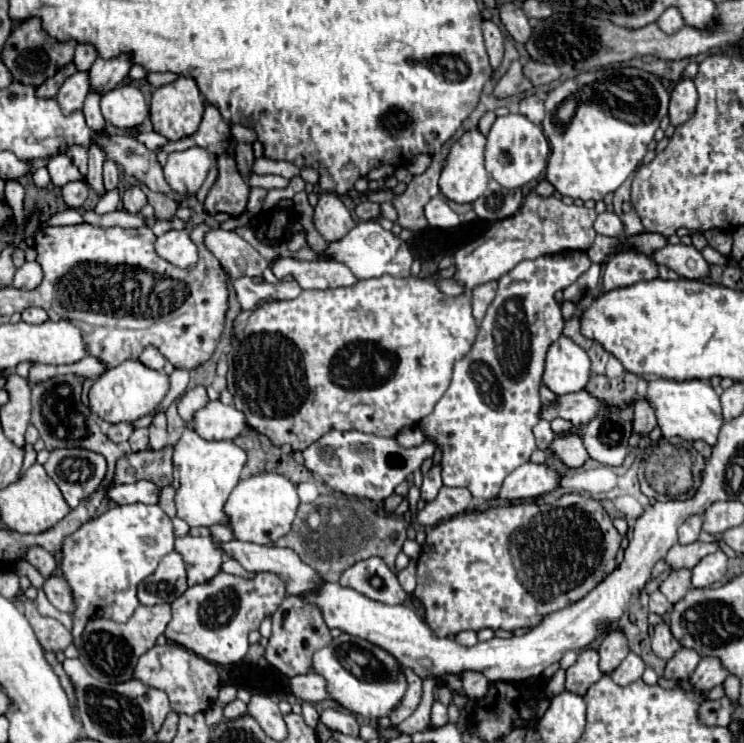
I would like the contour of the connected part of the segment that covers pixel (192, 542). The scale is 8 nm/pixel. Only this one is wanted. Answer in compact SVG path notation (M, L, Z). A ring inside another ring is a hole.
M180 536L176 538L176 550L182 552L186 560L190 586L212 580L222 572L222 564L230 560L226 550L222 548L222 540L214 536Z

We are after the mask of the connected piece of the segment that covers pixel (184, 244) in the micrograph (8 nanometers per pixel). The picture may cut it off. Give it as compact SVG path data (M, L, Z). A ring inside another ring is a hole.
M170 230L170 232L162 234L154 242L154 250L160 258L168 260L170 264L174 264L178 268L190 268L198 260L198 252L196 252L192 240L188 238L186 230L182 230L182 232Z

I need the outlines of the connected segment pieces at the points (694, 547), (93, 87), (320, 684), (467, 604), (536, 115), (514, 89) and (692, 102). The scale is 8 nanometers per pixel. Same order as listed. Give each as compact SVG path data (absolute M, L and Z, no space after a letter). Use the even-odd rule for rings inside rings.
M692 542L692 544L676 544L670 548L670 552L666 554L666 564L670 568L694 568L704 556L718 552L720 546L714 542Z
M118 56L112 60L98 58L90 68L90 92L106 94L114 90L126 76L132 66L130 56Z
M314 672L290 678L288 690L292 696L296 696L298 700L304 700L304 702L320 702L320 700L328 698L326 680L322 680L322 676L314 674Z
M564 494L552 506L550 504L540 506L536 502L524 502L524 504L496 506L496 508L488 508L488 510L466 510L466 512L462 512L458 516L452 516L446 522L440 522L432 530L428 530L426 542L424 542L420 558L418 558L418 586L416 586L414 594L424 602L426 620L428 620L430 628L434 628L434 632L438 636L448 638L448 636L456 636L462 630L476 630L478 632L482 628L492 628L492 630L496 630L496 628L502 628L502 630L534 628L534 626L540 624L540 620L546 614L556 612L558 608L564 608L568 604L578 602L582 596L586 596L586 592L590 592L590 588L598 586L616 568L616 552L620 548L620 540L622 540L622 536L614 528L612 518L608 516L608 512L600 504L600 500L586 498L582 494Z
M536 94L526 96L520 100L520 114L524 114L528 120L532 120L534 124L540 124L544 118L544 104L540 102L540 98Z
M512 62L512 66L508 68L508 72L500 78L500 82L494 88L494 94L498 98L506 98L506 96L514 96L520 92L526 92L532 88L532 82L524 76L524 68L520 62Z
M682 78L670 94L670 112L668 114L670 114L672 126L680 126L686 120L690 120L694 116L696 104L698 104L698 92L694 86L694 80Z

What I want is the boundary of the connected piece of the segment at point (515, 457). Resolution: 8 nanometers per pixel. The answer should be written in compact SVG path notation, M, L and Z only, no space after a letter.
M562 252L558 256L542 256L538 260L524 260L498 280L496 298L492 300L484 320L478 324L478 336L472 350L454 364L454 374L448 390L438 400L434 412L420 420L420 428L428 438L442 446L442 480L444 486L464 486L474 498L494 500L502 488L504 478L528 462L536 450L532 426L540 420L538 408L542 406L538 388L544 372L546 348L560 338L564 320L554 294L576 282L588 268L590 258L586 252Z

